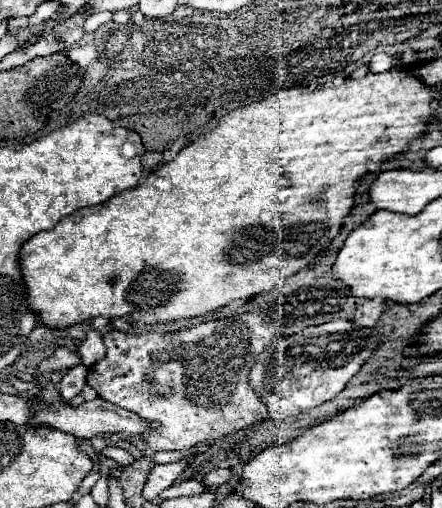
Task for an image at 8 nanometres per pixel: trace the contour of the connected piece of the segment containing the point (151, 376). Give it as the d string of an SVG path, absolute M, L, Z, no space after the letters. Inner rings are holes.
M244 312L224 320L208 320L188 326L178 332L144 332L126 334L110 330L104 334L106 356L88 368L86 382L98 392L100 398L124 410L136 412L144 420L158 422L158 430L146 432L144 440L152 450L188 450L198 442L214 440L222 434L246 428L248 424L268 416L266 404L250 386L250 368L270 342L282 334L280 326L268 324L256 312Z

